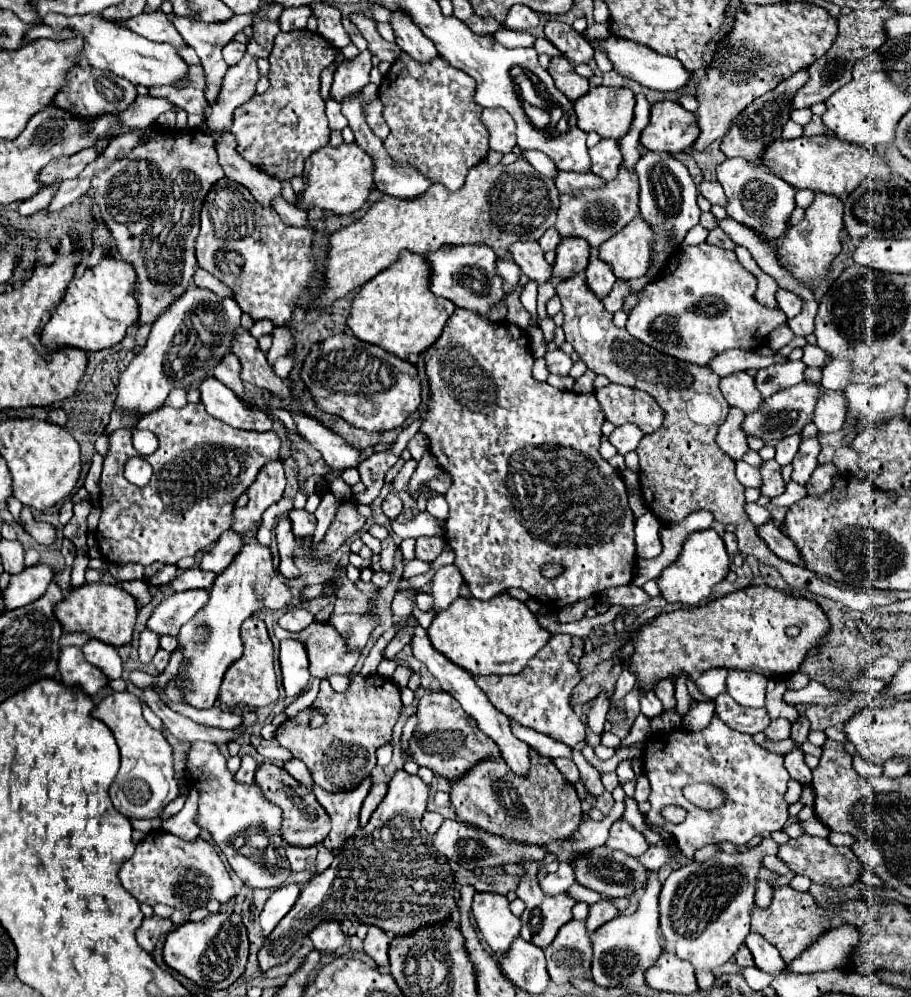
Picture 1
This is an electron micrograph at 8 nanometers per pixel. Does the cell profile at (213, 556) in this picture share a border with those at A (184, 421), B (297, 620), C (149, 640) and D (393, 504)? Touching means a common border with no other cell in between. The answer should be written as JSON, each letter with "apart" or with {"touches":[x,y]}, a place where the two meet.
{"A":{"touches":[212,544]},"B":"apart","C":"apart","D":"apart"}

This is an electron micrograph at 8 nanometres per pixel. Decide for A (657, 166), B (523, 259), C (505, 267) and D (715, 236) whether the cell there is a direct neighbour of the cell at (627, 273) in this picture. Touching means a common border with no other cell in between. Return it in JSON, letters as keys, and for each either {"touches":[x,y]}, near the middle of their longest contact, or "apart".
{"A":{"touches":[652,233]},"B":"apart","C":"apart","D":"apart"}

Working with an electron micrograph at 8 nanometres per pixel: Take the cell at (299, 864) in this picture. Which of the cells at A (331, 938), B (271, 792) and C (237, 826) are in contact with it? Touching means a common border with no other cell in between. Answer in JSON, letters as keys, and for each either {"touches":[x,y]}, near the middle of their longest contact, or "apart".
{"A":"apart","B":{"touches":[299,846]},"C":{"touches":[287,858]}}

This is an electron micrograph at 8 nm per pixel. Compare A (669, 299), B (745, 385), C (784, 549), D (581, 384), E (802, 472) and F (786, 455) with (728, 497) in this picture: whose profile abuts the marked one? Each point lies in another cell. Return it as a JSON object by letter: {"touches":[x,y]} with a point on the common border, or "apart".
{"A":{"touches":[661,351]},"B":{"touches":[722,394]},"C":{"touches":[773,553]},"D":{"touches":[592,371]},"E":"apart","F":"apart"}

